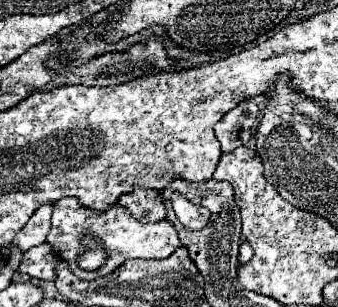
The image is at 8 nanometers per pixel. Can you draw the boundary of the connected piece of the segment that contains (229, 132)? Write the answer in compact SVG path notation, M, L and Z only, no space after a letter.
M243 101L239 107L227 113L215 125L215 135L221 141L221 149L225 153L231 153L239 145L245 145L251 139L255 127L259 125L259 117L261 107L257 101Z

